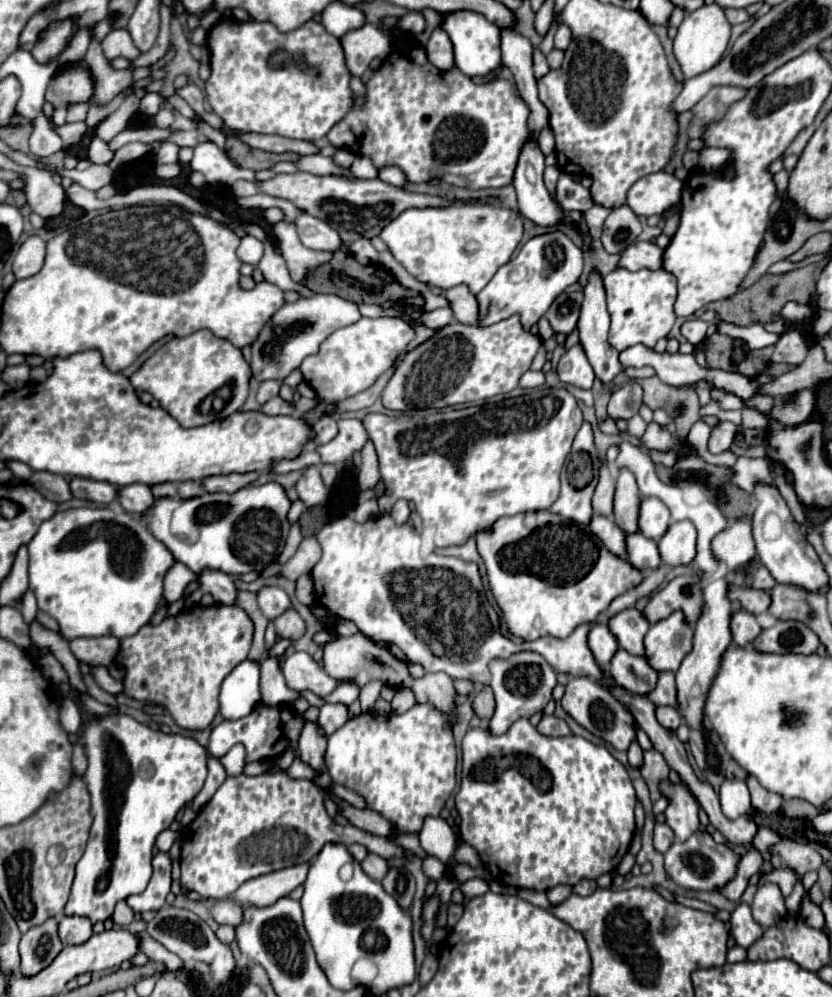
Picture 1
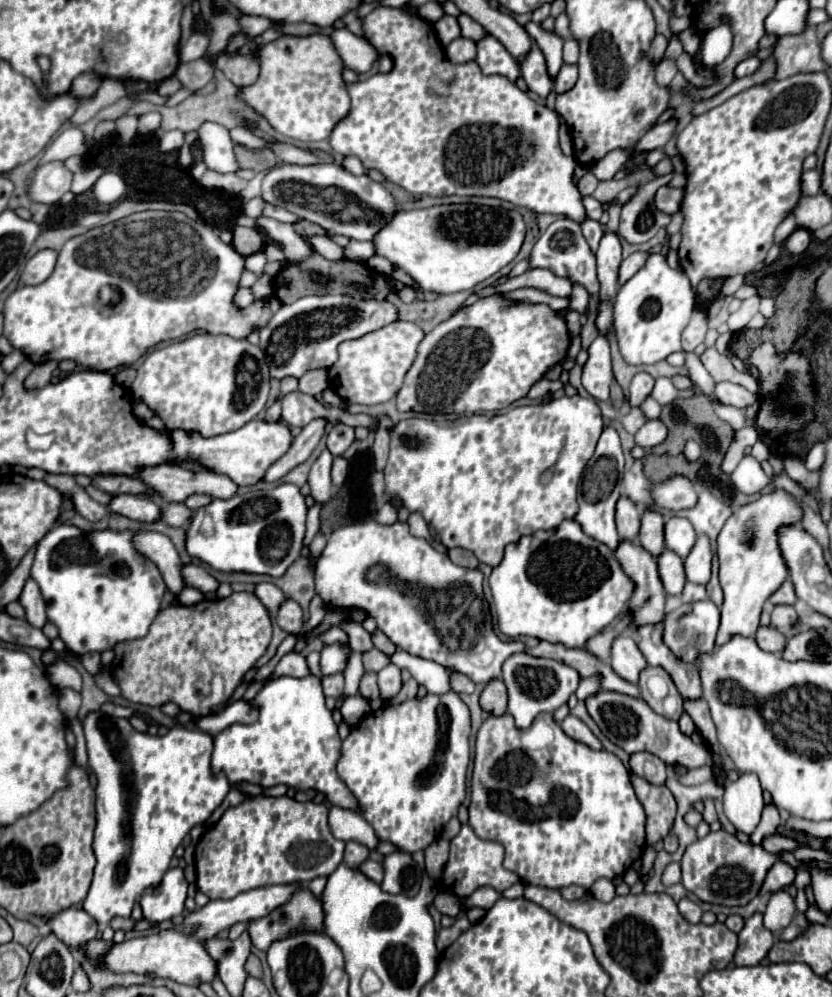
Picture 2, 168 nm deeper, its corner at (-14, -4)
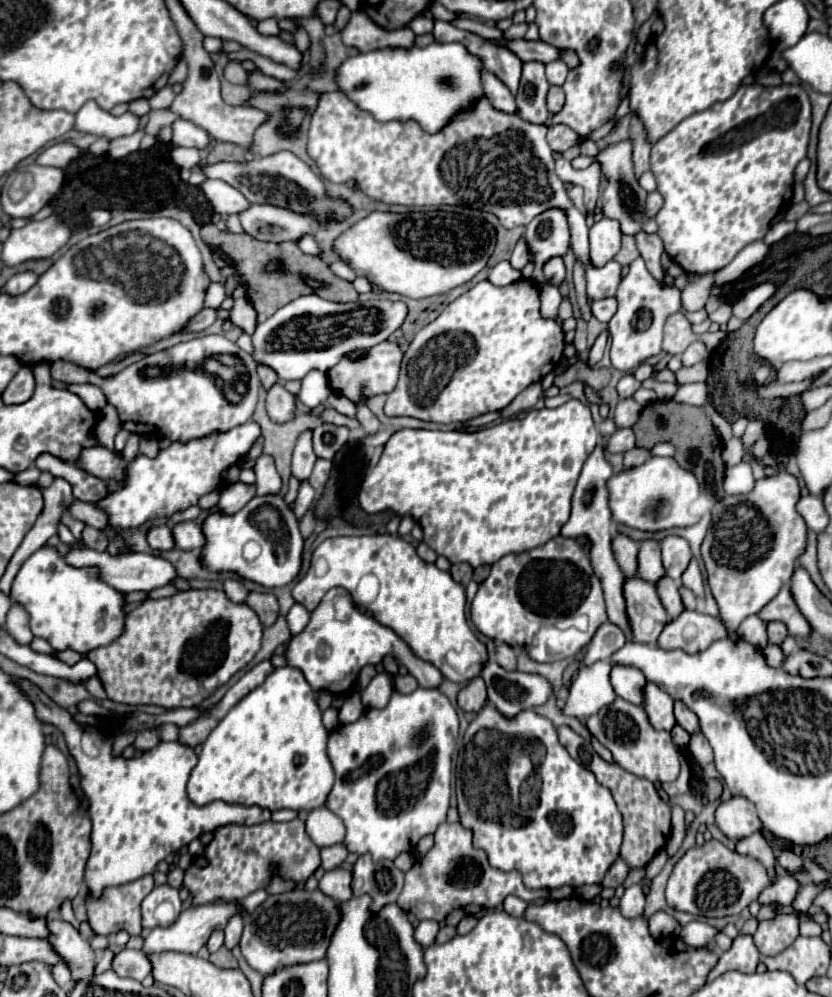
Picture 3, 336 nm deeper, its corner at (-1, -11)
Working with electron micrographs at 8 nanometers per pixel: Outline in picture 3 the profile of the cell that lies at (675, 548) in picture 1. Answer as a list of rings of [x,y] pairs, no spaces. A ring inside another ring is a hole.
[[[696,559],[690,561],[690,565],[686,567],[686,571],[682,573],[682,585],[692,589],[698,597],[704,597],[704,583],[702,583],[702,575],[700,575],[700,569],[698,569],[698,563]]]

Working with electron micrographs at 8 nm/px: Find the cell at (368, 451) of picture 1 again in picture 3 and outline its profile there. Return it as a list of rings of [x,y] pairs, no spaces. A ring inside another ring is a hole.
[[[362,401],[362,403],[358,403],[356,405],[358,407],[358,421],[360,421],[360,425],[362,425],[362,429],[368,433],[368,435],[374,435],[374,433],[378,433],[378,429],[380,429],[380,421],[378,421],[378,417],[366,407],[366,403]]]

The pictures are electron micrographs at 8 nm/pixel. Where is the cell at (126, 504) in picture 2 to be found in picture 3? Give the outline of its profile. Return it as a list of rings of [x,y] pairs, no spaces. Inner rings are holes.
[[[166,525],[152,527],[152,529],[146,533],[146,539],[148,539],[148,545],[150,545],[152,549],[166,551],[166,549],[172,549],[172,547],[174,547],[174,539],[172,539],[172,535],[170,535],[170,527],[166,527]]]

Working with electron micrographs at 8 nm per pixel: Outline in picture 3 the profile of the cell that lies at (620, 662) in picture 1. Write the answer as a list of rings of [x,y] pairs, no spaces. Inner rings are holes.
[[[646,683],[646,687],[642,689],[642,695],[644,695],[644,711],[648,715],[650,725],[654,729],[670,731],[676,723],[672,713],[674,699],[654,683]]]

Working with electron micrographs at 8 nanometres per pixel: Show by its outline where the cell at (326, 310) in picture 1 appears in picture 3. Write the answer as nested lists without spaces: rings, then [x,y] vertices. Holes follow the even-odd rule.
[[[306,295],[290,301],[278,309],[272,317],[258,323],[252,345],[254,361],[262,363],[278,373],[282,381],[304,379],[312,369],[328,371],[348,353],[370,349],[380,341],[386,341],[404,321],[406,305],[394,301],[356,301],[334,303],[318,295]]]

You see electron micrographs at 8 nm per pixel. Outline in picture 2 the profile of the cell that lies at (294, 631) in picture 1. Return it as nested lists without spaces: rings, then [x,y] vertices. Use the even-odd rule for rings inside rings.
[[[287,598],[287,600],[277,608],[275,620],[277,620],[277,624],[279,624],[285,632],[289,632],[289,634],[297,634],[297,632],[301,630],[301,626],[303,626],[301,616],[303,616],[301,606],[299,606],[295,600]]]

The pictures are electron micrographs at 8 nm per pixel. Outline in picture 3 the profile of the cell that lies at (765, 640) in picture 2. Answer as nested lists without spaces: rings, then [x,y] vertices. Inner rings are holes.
[[[766,645],[766,647],[762,649],[762,653],[764,653],[766,663],[768,663],[770,667],[780,667],[780,663],[782,663],[782,659],[784,659],[784,653],[782,653],[782,649],[780,649],[778,645]]]

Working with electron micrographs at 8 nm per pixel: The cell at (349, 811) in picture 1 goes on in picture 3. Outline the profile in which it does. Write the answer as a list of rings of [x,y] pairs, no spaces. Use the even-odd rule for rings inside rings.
[[[278,667],[212,729],[198,755],[198,765],[190,773],[188,797],[196,805],[220,799],[224,803],[260,805],[270,811],[318,809],[326,805],[334,785],[326,739],[328,731],[322,725],[316,695],[302,671]]]

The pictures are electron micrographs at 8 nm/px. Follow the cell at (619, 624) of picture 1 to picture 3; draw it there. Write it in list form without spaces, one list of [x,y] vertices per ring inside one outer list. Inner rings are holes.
[[[674,701],[674,717],[676,717],[676,723],[682,725],[688,733],[700,731],[700,727],[698,727],[698,717],[696,717],[682,701]]]

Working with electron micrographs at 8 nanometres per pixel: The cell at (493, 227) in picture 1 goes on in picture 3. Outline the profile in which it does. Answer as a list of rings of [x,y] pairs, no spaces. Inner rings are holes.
[[[370,213],[334,241],[338,255],[380,289],[412,299],[444,295],[482,271],[496,249],[496,229],[478,217],[460,213]]]

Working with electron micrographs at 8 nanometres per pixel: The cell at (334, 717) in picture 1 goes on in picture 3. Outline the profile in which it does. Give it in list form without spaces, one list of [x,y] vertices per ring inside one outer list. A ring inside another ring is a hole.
[[[352,693],[346,697],[344,705],[340,707],[340,713],[338,713],[338,723],[340,725],[348,725],[348,723],[354,723],[360,719],[360,715],[364,713],[364,705],[360,701],[360,695],[358,693]]]

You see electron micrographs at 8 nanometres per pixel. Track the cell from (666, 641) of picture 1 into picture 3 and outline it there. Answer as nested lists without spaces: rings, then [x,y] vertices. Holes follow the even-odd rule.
[[[684,609],[662,629],[658,647],[664,651],[682,649],[686,653],[698,653],[722,637],[726,637],[726,629],[718,617]]]

